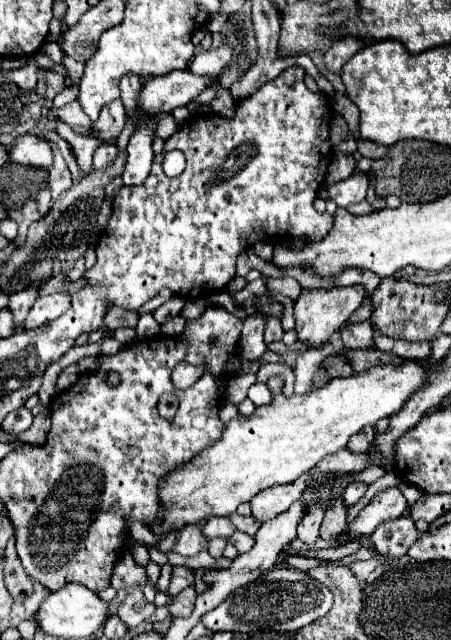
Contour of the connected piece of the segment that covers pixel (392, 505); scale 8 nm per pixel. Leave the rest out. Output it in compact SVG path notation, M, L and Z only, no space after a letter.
M389 487L379 491L371 499L371 503L357 515L357 519L347 527L347 533L339 537L339 543L347 543L361 535L369 537L379 523L401 517L405 509L407 509L407 499L403 497L403 491L399 487Z

